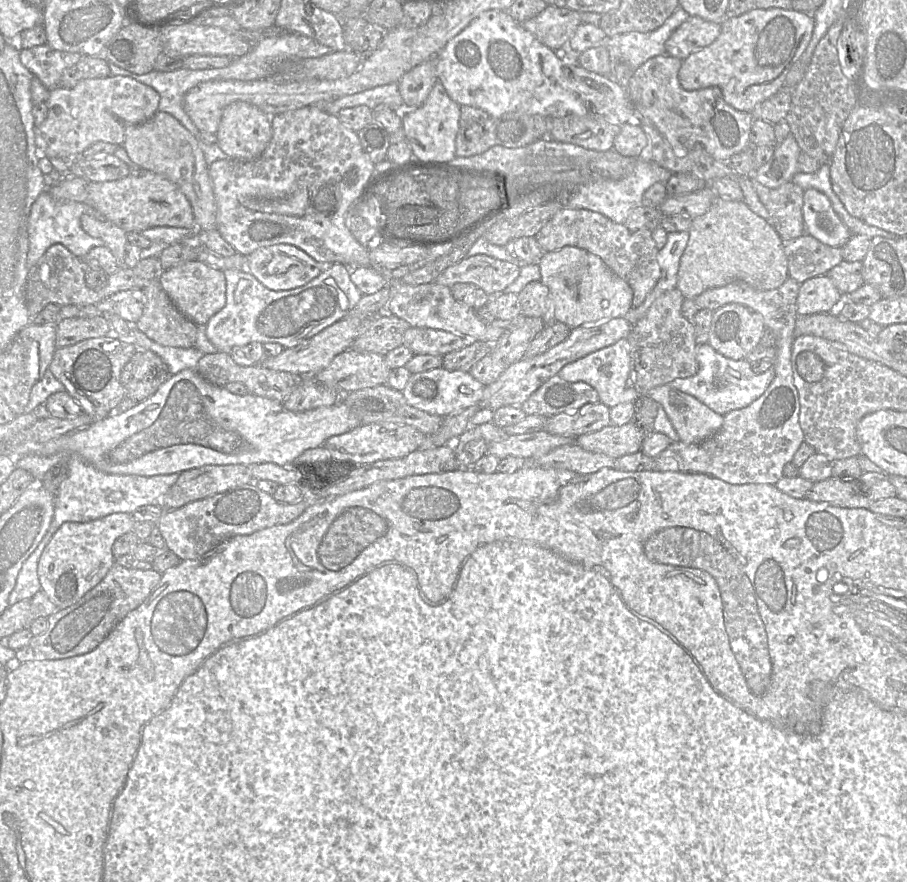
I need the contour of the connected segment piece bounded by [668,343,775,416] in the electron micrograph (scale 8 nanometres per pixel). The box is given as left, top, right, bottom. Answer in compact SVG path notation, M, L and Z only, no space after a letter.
M709 343L697 346L696 358L699 369L695 375L675 379L668 385L695 397L723 416L732 410L750 405L767 390L775 377L774 366L757 374L752 370L752 364L746 359L727 358L714 350Z

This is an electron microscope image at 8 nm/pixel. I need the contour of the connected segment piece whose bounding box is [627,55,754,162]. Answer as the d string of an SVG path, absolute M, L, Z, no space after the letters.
M658 55L648 59L631 75L627 86L631 103L640 121L651 124L671 146L676 154L686 154L695 145L702 148L714 159L728 162L729 159L750 145L751 126L754 120L751 113L738 111L723 99L719 87L713 86L693 91L683 89L678 80L682 60L670 55Z

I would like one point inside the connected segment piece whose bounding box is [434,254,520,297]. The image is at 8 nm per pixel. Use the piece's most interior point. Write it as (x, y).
(492, 275)

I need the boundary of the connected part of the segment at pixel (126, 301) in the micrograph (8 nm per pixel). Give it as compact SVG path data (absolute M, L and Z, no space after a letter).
M130 289L112 294L95 306L103 315L118 315L132 325L143 314L146 297L143 289Z

